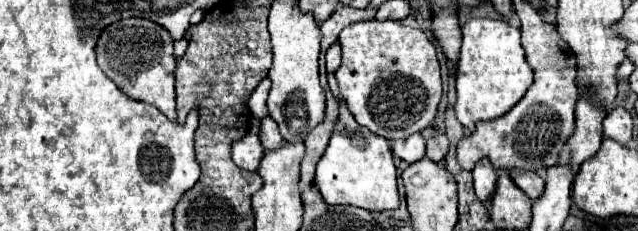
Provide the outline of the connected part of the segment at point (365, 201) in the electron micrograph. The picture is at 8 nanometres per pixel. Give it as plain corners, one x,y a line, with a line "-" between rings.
329,75
329,87
337,95
341,105
341,115
335,123
335,129
329,141
329,147
325,155
321,157
317,165
315,183
323,195
323,199
329,205
353,205
367,211
387,211
399,207
399,191
397,191
397,169
393,163
393,153
389,147
389,141
383,137
375,137
369,133
369,129
357,125
349,109
345,107
343,99
339,97
335,75

